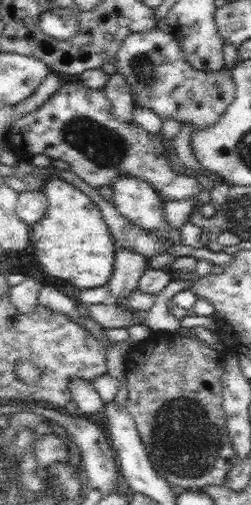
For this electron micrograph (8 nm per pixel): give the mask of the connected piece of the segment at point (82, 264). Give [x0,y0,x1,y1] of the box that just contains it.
[32,176,117,288]

